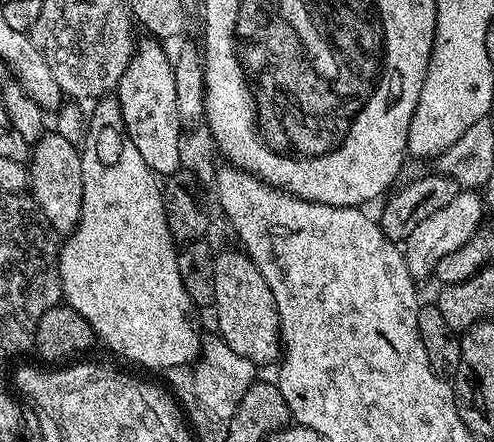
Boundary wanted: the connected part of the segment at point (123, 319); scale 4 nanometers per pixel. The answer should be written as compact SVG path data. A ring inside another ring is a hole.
M105 104L94 105L93 114L91 110L88 115L88 130L80 147L83 213L72 234L60 243L57 255L61 293L67 305L91 324L100 345L110 346L119 357L158 372L196 363L203 338L193 327L195 307L183 280L179 280L178 247L167 224L162 183L147 160L139 156L139 148L125 130L120 106L101 105Z

